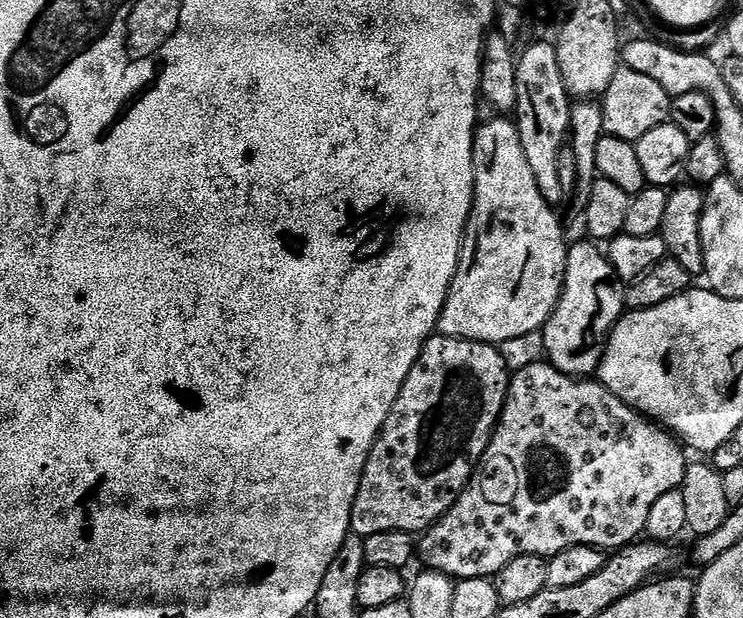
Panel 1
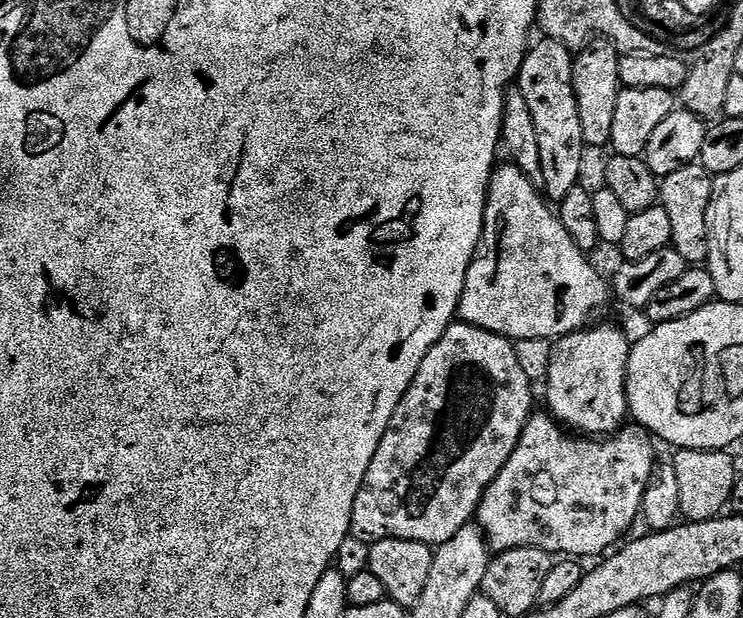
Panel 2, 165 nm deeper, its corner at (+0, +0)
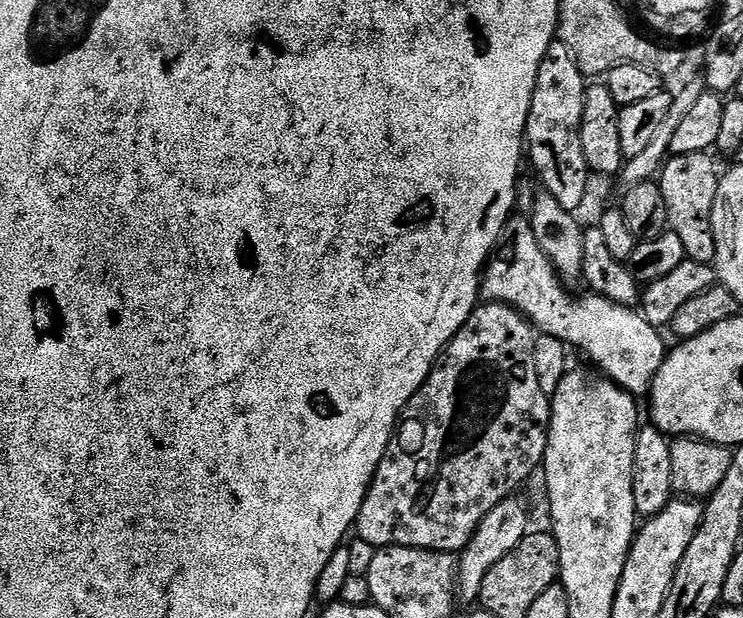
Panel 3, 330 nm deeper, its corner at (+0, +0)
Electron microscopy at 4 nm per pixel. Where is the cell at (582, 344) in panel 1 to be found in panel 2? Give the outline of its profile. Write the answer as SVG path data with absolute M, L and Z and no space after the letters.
M616 324L585 326L552 345L547 411L565 429L589 438L607 438L625 427L628 411L628 353L630 339Z

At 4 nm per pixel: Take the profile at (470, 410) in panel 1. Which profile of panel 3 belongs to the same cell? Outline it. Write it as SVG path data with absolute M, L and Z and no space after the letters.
M484 302L474 309L468 321L462 326L462 330L458 330L456 337L444 347L444 351L436 359L436 365L433 366L426 382L414 394L414 398L410 398L410 402L401 412L396 425L396 434L388 443L386 454L374 474L366 498L362 502L362 510L354 525L355 535L359 539L370 542L370 546L374 546L377 550L425 548L431 552L459 554L472 541L472 535L478 530L482 518L486 518L486 514L490 514L494 506L519 493L516 491L531 478L532 471L535 468L537 471L544 463L548 445L548 424L552 421L552 401L542 390L542 385L538 382L538 370L534 368L534 346L537 335L537 329L533 328L530 321L517 308L511 308L509 304Z

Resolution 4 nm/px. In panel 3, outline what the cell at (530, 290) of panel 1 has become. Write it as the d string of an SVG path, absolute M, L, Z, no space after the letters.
M513 215L504 226L502 240L484 270L483 299L517 308L543 335L558 338L573 349L581 348L603 375L625 388L631 396L647 397L666 355L661 329L653 326L643 311L635 307L616 304L595 294L587 294L581 300L571 296L564 289L565 281L558 275L555 265L542 246L538 246L527 215Z

